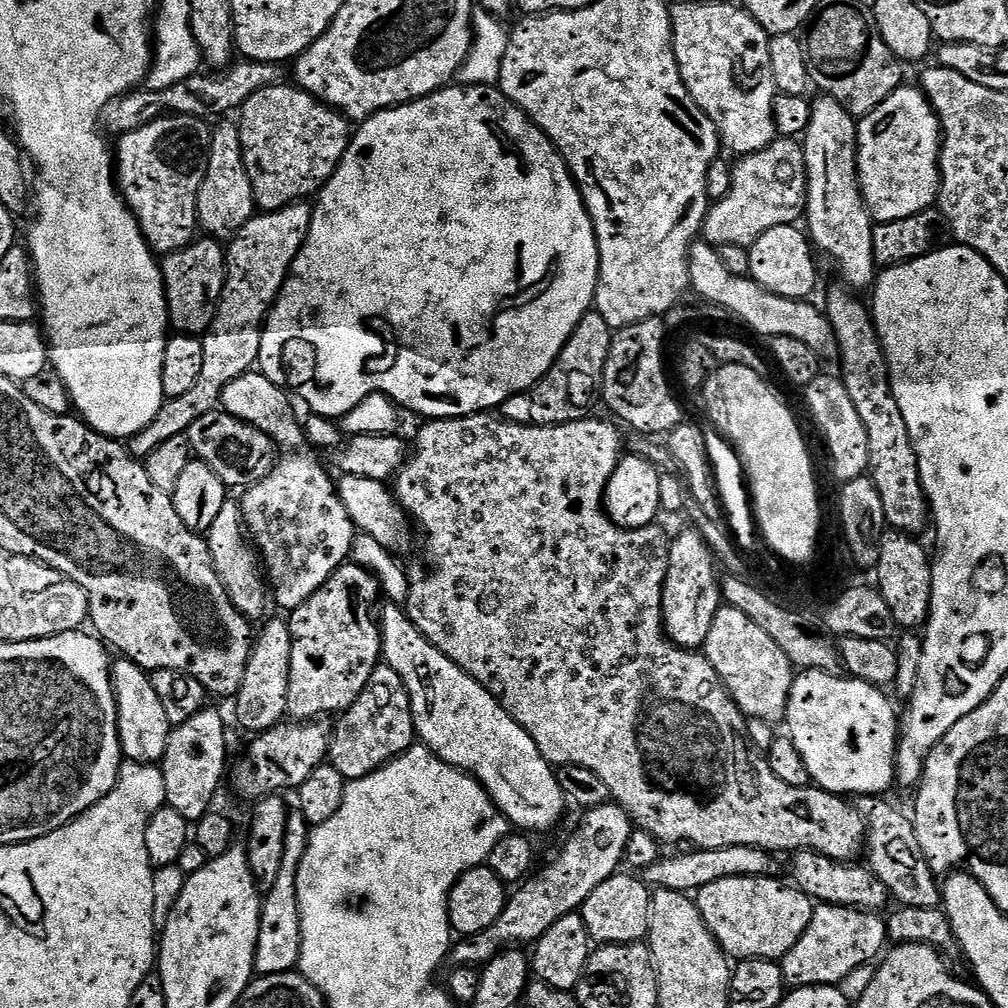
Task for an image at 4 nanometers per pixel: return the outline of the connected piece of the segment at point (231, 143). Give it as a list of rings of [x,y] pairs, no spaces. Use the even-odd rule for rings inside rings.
[[[228,118],[225,124],[212,128],[212,141],[208,151],[206,174],[196,199],[196,222],[201,233],[221,242],[237,237],[243,227],[257,215],[254,190],[246,174],[240,126],[235,119]]]

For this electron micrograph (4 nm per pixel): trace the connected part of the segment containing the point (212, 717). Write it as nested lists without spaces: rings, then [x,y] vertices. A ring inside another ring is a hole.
[[[206,706],[194,714],[194,718],[175,725],[166,742],[164,759],[158,767],[162,782],[166,782],[167,807],[178,810],[178,814],[189,822],[200,821],[213,811],[216,791],[228,768],[228,736],[224,733],[224,720],[219,710]]]

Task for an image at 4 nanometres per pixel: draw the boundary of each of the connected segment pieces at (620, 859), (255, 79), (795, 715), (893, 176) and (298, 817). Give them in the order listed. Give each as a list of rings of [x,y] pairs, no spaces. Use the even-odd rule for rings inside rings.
[[[609,802],[600,808],[587,809],[580,829],[564,844],[564,849],[545,866],[528,877],[507,897],[502,914],[486,930],[464,938],[451,949],[450,960],[456,966],[483,966],[509,946],[532,946],[566,914],[583,906],[594,894],[594,886],[602,886],[606,878],[617,875],[619,864],[625,863],[624,851],[634,821],[625,808]],[[461,943],[461,944],[460,944]],[[460,944],[460,945],[459,945]],[[528,944],[528,945],[524,945]]]
[[[242,60],[219,74],[197,74],[170,86],[161,92],[133,90],[126,96],[112,100],[102,113],[102,124],[113,137],[125,136],[128,132],[146,126],[150,121],[165,114],[174,116],[208,116],[227,115],[228,111],[237,111],[251,94],[268,88],[270,85],[281,83],[284,79],[283,67],[277,64],[266,64],[260,61]]]
[[[804,670],[793,679],[788,699],[786,732],[802,756],[815,787],[825,788],[845,798],[880,798],[891,784],[897,783],[898,712],[896,716],[896,708],[884,692],[887,691],[883,687],[844,674]]]
[[[901,86],[886,102],[859,121],[856,129],[856,165],[860,171],[860,189],[873,221],[885,224],[902,218],[917,216],[933,207],[940,198],[940,119],[932,103],[919,87]]]
[[[299,810],[293,811],[286,822],[286,854],[282,854],[282,870],[274,886],[263,893],[260,906],[260,929],[256,947],[256,972],[262,976],[291,972],[300,963],[302,922],[298,906],[298,866],[306,854],[310,826]]]

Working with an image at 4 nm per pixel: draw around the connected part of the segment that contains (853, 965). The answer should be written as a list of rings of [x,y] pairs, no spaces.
[[[817,903],[812,910],[810,926],[806,926],[802,938],[798,938],[798,942],[782,958],[784,983],[792,988],[839,985],[840,980],[846,978],[846,974],[857,970],[863,964],[875,961],[885,951],[884,944],[886,945],[887,940],[888,925],[883,915],[866,912],[862,908],[843,908],[837,904]]]

